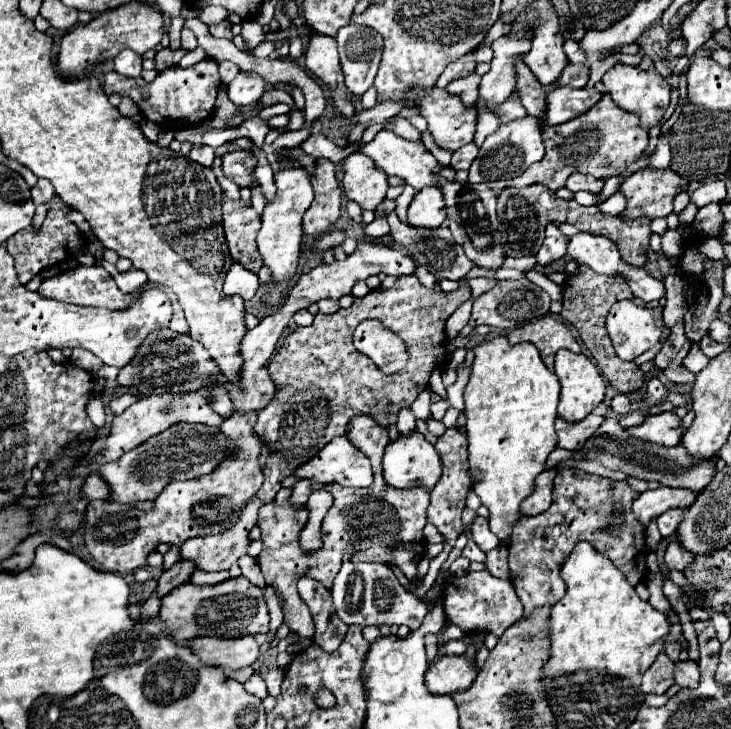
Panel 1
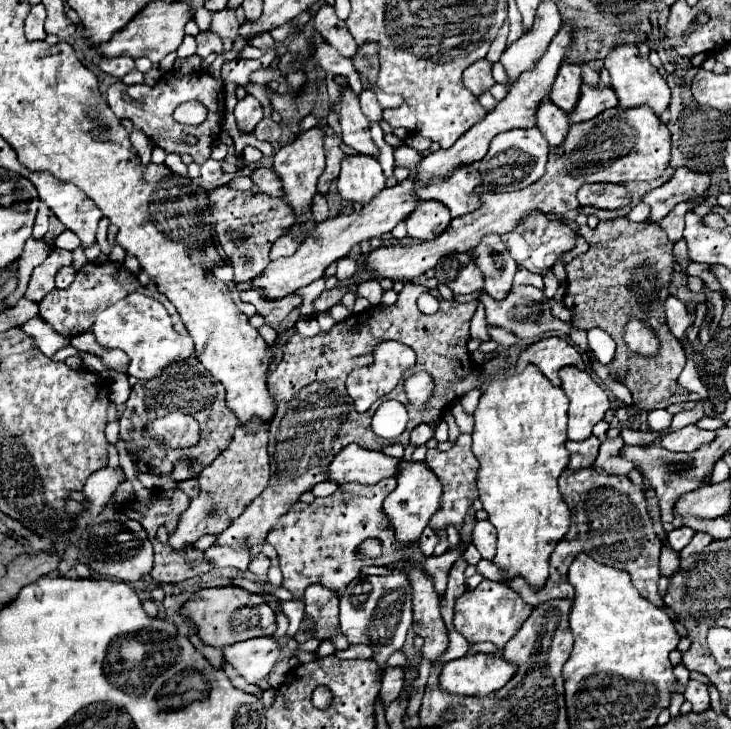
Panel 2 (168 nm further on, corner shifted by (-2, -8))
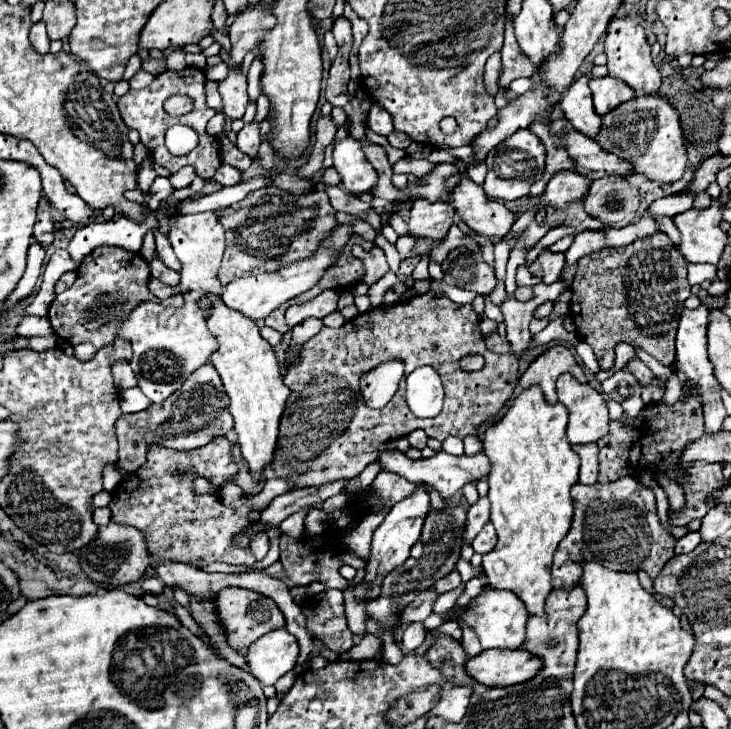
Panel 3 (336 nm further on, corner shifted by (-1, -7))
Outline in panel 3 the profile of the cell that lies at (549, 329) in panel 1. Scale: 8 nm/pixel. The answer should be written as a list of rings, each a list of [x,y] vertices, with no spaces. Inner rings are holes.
[[[555,344],[529,364],[529,368],[519,378],[519,384],[521,384],[521,388],[529,388],[531,384],[539,384],[547,402],[555,404],[557,402],[555,380],[563,372],[569,372],[579,382],[585,382],[583,368],[577,364],[573,352],[563,344]]]

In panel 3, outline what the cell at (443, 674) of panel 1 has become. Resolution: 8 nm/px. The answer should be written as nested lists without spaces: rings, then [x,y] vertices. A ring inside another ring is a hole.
[[[483,650],[465,664],[467,674],[483,686],[503,688],[535,676],[541,660],[527,650]]]

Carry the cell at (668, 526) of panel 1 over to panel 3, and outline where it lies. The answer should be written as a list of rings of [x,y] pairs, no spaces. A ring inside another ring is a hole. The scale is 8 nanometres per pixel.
[[[687,532],[683,538],[677,540],[677,544],[675,544],[675,554],[691,552],[699,542],[701,542],[701,540],[699,540],[699,532]]]

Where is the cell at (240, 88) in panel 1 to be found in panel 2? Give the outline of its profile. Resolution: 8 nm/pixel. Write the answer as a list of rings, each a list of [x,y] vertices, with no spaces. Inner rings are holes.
[[[248,95],[246,99],[238,101],[238,105],[234,109],[234,117],[236,117],[238,129],[242,133],[252,133],[254,127],[262,121],[264,111],[262,111],[262,105],[252,95]]]

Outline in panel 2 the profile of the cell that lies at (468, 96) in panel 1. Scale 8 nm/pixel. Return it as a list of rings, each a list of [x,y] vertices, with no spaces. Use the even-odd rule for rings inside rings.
[[[480,59],[464,71],[464,85],[474,95],[480,95],[482,91],[488,91],[494,83],[496,81],[492,77],[492,63],[488,59]]]

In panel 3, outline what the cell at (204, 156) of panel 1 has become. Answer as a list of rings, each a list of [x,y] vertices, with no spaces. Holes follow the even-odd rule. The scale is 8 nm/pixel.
[[[221,164],[221,166],[217,168],[217,172],[215,172],[213,178],[215,178],[219,184],[223,184],[223,186],[233,186],[233,184],[237,184],[237,182],[241,180],[241,170],[237,170],[237,168],[229,166],[229,164]]]

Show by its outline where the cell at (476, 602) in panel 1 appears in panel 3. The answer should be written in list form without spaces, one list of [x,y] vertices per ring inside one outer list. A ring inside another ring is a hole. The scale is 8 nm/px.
[[[485,586],[481,590],[481,594],[465,606],[465,610],[457,618],[457,622],[467,624],[477,634],[483,650],[489,650],[489,648],[511,648],[511,650],[515,650],[515,648],[521,648],[521,644],[525,640],[527,616],[529,614],[527,614],[525,604],[513,592]]]

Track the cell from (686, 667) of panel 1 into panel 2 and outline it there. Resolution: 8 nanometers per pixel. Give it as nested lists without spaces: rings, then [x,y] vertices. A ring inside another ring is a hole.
[[[690,681],[686,687],[684,697],[694,705],[692,709],[696,713],[702,713],[704,709],[710,709],[710,695],[708,695],[708,687],[700,681]]]

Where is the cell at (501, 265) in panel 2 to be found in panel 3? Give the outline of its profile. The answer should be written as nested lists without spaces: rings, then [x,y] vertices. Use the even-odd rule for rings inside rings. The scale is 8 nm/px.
[[[505,296],[505,300],[501,302],[499,308],[503,312],[503,322],[507,326],[507,342],[511,344],[513,354],[521,354],[529,348],[529,322],[533,318],[535,308],[543,302],[545,300],[533,300],[533,304],[521,304],[513,296]]]

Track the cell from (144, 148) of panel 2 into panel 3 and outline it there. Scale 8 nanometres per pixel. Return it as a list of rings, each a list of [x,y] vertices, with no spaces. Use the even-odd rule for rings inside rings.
[[[145,158],[141,164],[139,164],[139,174],[137,174],[137,184],[141,188],[141,192],[147,192],[151,182],[155,180],[155,170],[153,170],[153,162],[149,158]]]

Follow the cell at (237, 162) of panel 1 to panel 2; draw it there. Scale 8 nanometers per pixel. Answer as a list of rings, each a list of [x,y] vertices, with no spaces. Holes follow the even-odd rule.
[[[260,167],[260,169],[256,169],[250,177],[252,177],[252,181],[254,181],[254,185],[258,187],[260,193],[282,197],[282,181],[280,181],[280,177],[276,175],[274,169],[264,169],[264,167]]]

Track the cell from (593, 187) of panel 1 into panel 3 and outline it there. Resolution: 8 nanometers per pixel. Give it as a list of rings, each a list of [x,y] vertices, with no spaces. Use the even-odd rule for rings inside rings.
[[[603,176],[589,186],[583,206],[589,216],[599,218],[605,226],[623,228],[635,218],[639,208],[639,190],[623,176]]]

